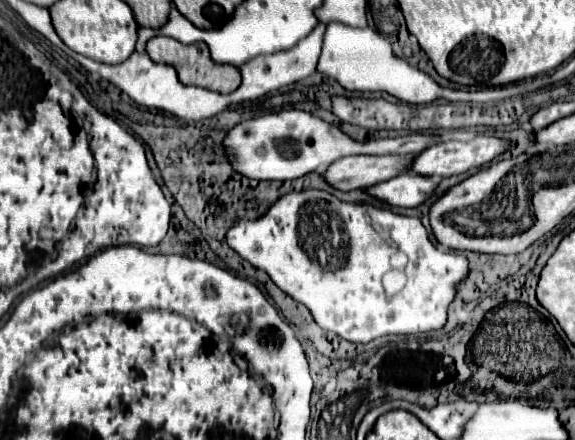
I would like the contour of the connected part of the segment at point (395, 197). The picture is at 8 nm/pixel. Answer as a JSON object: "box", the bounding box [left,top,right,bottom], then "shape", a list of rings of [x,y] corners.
{"box":[365,174,437,208],"shape":[[[401,174],[371,188],[365,188],[365,192],[389,206],[415,208],[433,194],[435,186],[437,182],[431,178],[423,178],[417,174]]]}

